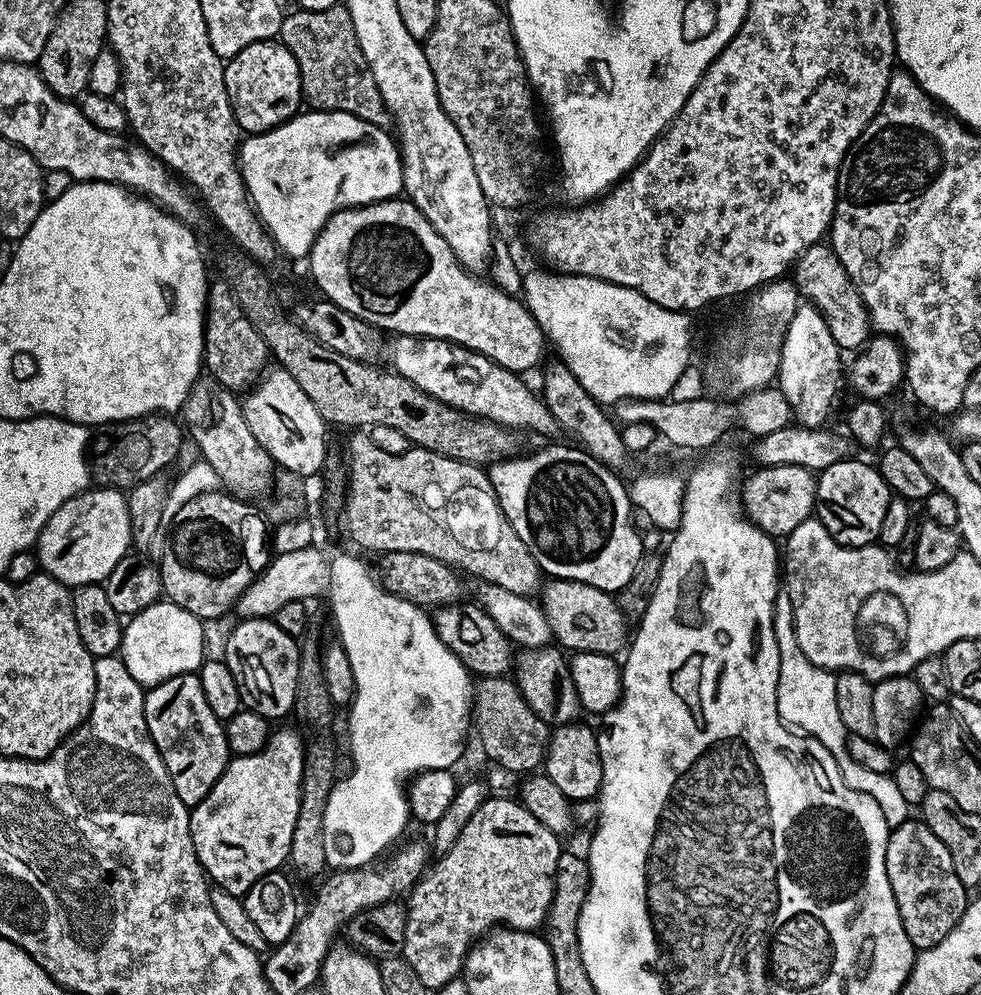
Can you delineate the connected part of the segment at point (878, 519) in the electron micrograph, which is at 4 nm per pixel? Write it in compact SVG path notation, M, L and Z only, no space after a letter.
M856 459L834 462L834 466L819 473L816 482L815 519L820 520L829 534L847 548L861 548L877 543L886 506L894 495L882 478L879 467L872 465L871 468L870 465Z

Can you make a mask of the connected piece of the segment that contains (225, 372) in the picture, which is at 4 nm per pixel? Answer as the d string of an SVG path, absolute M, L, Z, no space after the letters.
M222 278L213 279L209 283L204 317L204 366L207 373L222 386L240 394L245 391L244 380L257 381L269 362L265 339L246 318L228 282Z

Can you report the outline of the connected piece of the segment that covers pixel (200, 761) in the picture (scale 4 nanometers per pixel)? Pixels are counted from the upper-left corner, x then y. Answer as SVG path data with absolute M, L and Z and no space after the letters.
M195 672L178 674L166 682L157 684L155 688L147 689L144 697L144 713L150 738L156 749L160 751L160 757L164 759L164 765L170 774L170 782L174 782L174 790L178 798L182 798L182 802L189 806L202 802L202 798L210 794L214 782L218 782L218 778L223 774L224 768L228 765L230 753L224 724L206 703L206 694L202 694L199 675Z

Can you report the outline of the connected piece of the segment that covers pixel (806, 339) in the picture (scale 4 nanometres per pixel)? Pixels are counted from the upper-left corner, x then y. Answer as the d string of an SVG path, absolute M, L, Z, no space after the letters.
M801 303L784 330L778 373L779 390L792 407L795 423L799 427L818 428L825 423L840 384L842 388L840 356L842 350L834 342L834 334L830 334L830 326L826 326L824 315L813 304Z

